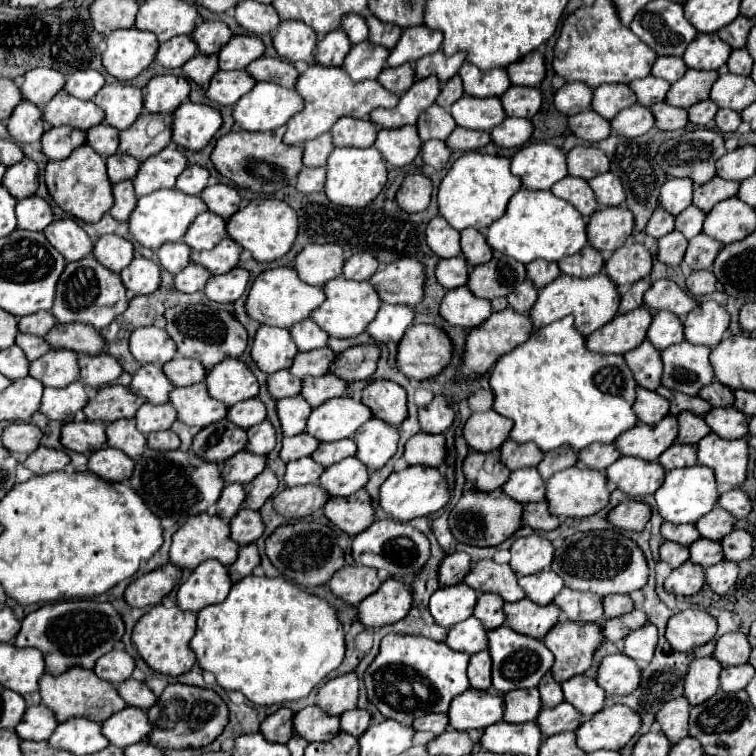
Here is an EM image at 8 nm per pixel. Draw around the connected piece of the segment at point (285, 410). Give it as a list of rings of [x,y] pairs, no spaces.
[[[286,397],[286,399],[278,399],[276,401],[276,411],[282,423],[282,433],[284,437],[290,435],[298,435],[304,431],[306,427],[306,419],[310,415],[310,405],[300,397]]]

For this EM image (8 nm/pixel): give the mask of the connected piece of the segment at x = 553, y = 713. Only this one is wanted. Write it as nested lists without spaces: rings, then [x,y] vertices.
[[[560,703],[558,707],[552,709],[542,709],[538,719],[538,727],[542,729],[542,737],[548,739],[550,735],[562,733],[562,731],[576,731],[576,727],[582,723],[582,717],[570,703]]]

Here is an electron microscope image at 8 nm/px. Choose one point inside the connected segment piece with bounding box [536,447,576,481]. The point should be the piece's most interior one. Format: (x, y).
(557, 459)

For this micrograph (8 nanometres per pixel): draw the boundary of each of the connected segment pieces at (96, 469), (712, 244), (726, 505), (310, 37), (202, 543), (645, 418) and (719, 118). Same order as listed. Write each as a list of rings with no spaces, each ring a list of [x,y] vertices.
[[[98,449],[88,459],[88,471],[94,475],[110,481],[110,483],[122,483],[128,481],[134,471],[134,461],[120,449]]]
[[[696,235],[690,243],[688,243],[688,249],[686,249],[686,255],[684,255],[684,263],[692,269],[692,271],[698,271],[698,269],[710,269],[710,265],[714,263],[718,251],[720,251],[720,243],[712,237],[706,237],[706,235]]]
[[[738,487],[720,493],[720,497],[718,497],[718,507],[730,511],[730,515],[734,515],[734,519],[746,517],[746,515],[750,513],[750,509],[752,509],[748,495],[746,495],[742,489],[738,489]]]
[[[282,21],[272,37],[272,45],[280,59],[286,59],[290,63],[314,63],[316,33],[302,21]]]
[[[196,515],[190,517],[172,537],[170,545],[170,563],[180,569],[194,569],[206,559],[216,559],[222,565],[232,565],[238,555],[238,545],[230,539],[230,527],[226,521],[218,519],[218,515]]]
[[[638,387],[638,395],[634,401],[634,413],[638,415],[638,421],[654,425],[668,413],[668,399],[660,397],[654,391]]]
[[[718,109],[716,117],[714,117],[714,125],[722,133],[734,133],[740,125],[740,115],[730,109]]]

